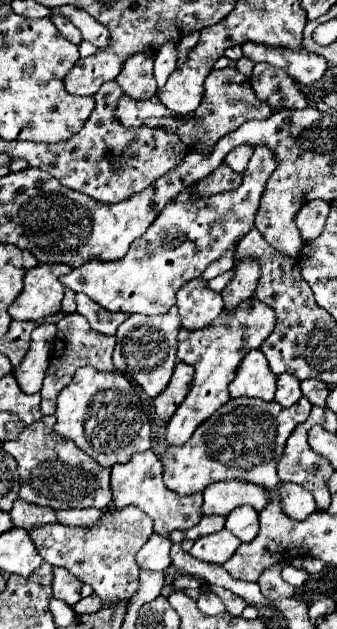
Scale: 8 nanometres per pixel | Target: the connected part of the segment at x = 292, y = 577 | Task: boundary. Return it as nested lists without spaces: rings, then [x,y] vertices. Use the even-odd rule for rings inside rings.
[[[287,564],[287,566],[283,566],[283,570],[281,570],[281,576],[283,576],[283,580],[285,582],[289,582],[291,586],[303,586],[305,584],[305,580],[307,580],[307,574],[303,572],[303,570],[297,570],[297,568],[293,568],[291,564]]]

